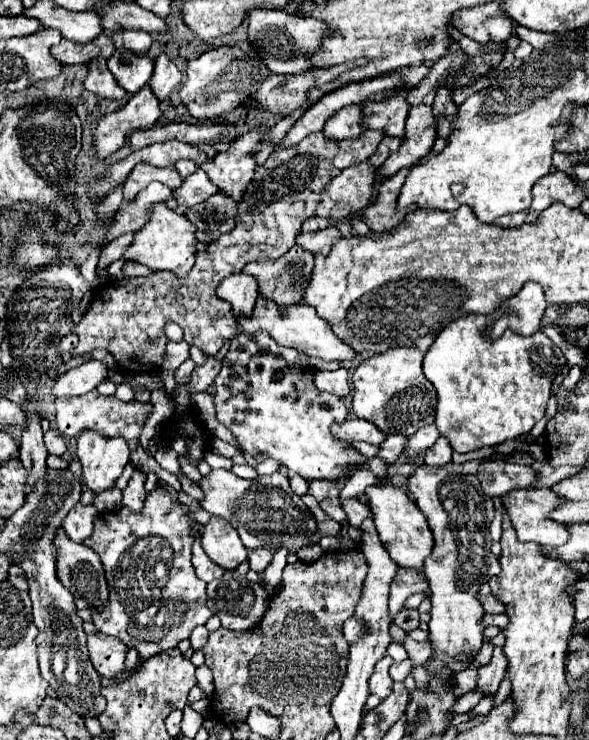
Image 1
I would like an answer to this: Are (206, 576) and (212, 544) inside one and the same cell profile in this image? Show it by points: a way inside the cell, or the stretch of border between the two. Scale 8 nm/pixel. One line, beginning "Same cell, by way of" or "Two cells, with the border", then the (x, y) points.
Two cells, with the border (200, 536), (205, 554), (217, 566), (226, 571)

